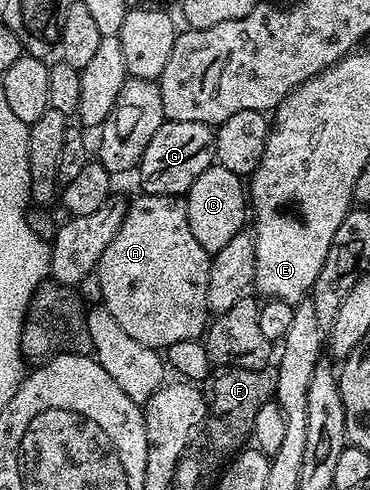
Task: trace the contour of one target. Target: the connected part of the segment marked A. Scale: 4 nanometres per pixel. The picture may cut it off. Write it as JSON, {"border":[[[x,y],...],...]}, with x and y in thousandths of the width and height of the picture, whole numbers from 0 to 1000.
{"border":[[[378,396],[378,406],[354,406],[338,451],[327,451],[327,467],[316,467],[316,484],[295,492],[295,508],[273,516],[273,533],[262,547],[273,598],[278,600],[276,624],[316,651],[322,663],[362,696],[376,696],[381,704],[416,712],[446,712],[457,704],[478,704],[478,696],[511,696],[538,692],[557,678],[565,665],[565,637],[559,631],[559,592],[565,590],[565,549],[570,547],[570,520],[554,508],[543,508],[543,498],[532,494],[532,484],[522,484],[522,467],[511,467],[511,443],[505,441],[505,408],[478,398],[400,398]]]}

